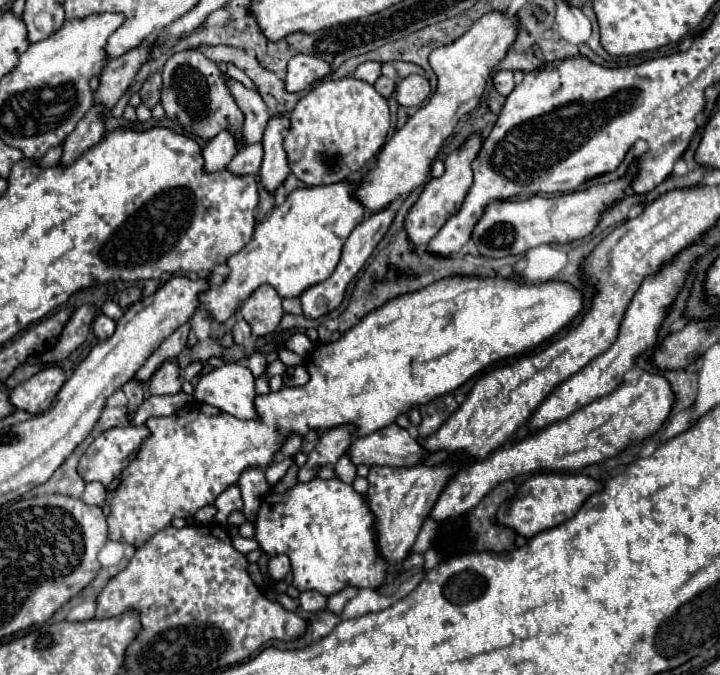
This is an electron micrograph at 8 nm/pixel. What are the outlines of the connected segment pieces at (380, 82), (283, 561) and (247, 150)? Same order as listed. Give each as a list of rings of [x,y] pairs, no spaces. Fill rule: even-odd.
[[[381,75],[377,81],[375,81],[375,85],[373,85],[375,89],[377,89],[377,93],[379,95],[383,95],[385,99],[395,91],[395,81],[393,79],[389,79],[389,77],[385,77],[385,75]]]
[[[275,555],[269,559],[269,575],[275,579],[275,581],[281,581],[287,573],[289,573],[289,559],[285,555]]]
[[[253,143],[253,145],[245,145],[229,163],[229,171],[233,171],[235,175],[257,175],[259,167],[261,167],[261,159],[263,159],[263,145],[261,143]]]

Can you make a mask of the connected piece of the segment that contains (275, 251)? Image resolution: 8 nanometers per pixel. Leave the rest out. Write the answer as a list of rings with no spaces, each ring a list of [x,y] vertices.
[[[343,179],[339,183],[321,185],[321,187],[303,187],[303,189],[295,189],[293,193],[289,193],[283,205],[275,207],[273,213],[265,221],[255,225],[251,243],[247,243],[247,247],[243,247],[239,253],[235,253],[229,259],[231,273],[229,273],[227,281],[219,289],[209,289],[201,295],[201,309],[207,309],[217,321],[223,323],[263,283],[269,283],[271,287],[275,287],[281,297],[299,297],[307,287],[327,279],[331,275],[331,271],[335,271],[335,267],[341,259],[341,251],[343,251],[343,245],[345,245],[349,233],[365,217],[365,207],[355,197],[359,187],[361,187],[361,181]]]

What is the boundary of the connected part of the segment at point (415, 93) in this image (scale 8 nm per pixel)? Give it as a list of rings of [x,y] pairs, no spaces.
[[[409,75],[397,85],[397,101],[405,107],[421,105],[431,93],[429,81],[421,75]]]

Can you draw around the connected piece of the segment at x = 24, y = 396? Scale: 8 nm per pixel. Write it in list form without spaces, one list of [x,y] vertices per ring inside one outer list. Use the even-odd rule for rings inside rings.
[[[49,365],[47,369],[35,373],[25,383],[11,389],[9,399],[17,409],[29,411],[29,413],[43,413],[67,381],[65,369],[59,365]]]

